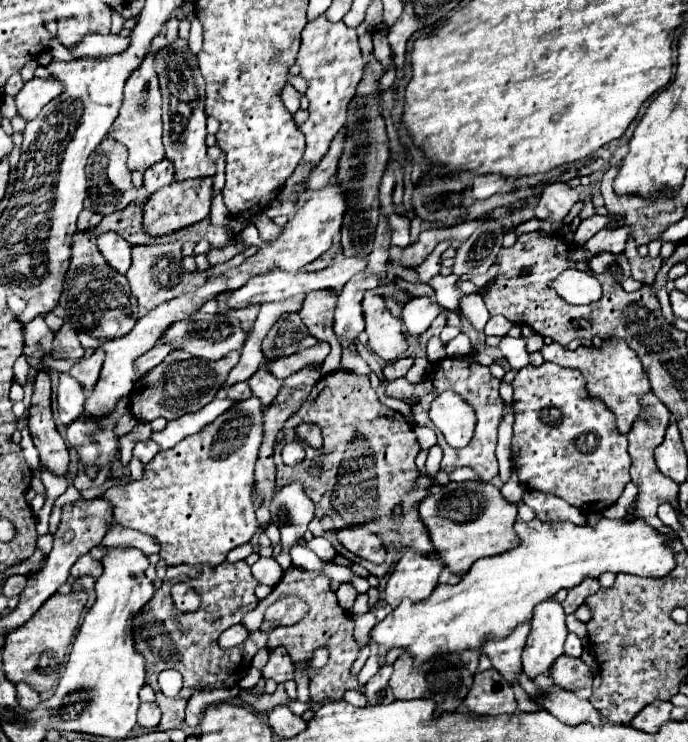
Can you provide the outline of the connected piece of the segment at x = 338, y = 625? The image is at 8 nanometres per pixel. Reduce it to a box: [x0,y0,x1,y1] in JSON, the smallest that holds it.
[268,566,362,702]

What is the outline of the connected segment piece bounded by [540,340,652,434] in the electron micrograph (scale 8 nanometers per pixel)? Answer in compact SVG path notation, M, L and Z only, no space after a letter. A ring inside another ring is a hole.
M606 340L600 348L578 346L576 350L568 350L568 348L560 346L558 342L552 342L552 344L544 346L540 352L550 362L556 362L564 368L580 370L584 380L586 380L588 394L602 400L604 406L616 416L616 426L622 434L630 432L632 424L636 422L636 418L640 416L640 410L642 410L640 408L640 396L648 394L652 390L648 376L642 370L640 358L636 356L636 352L632 352L632 348L628 348L620 340Z

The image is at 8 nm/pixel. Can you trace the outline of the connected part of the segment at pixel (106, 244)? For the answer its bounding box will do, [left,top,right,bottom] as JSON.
[96,230,130,274]

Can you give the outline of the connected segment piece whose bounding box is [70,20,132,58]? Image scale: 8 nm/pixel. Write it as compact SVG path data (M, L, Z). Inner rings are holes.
M128 20L122 32L116 34L88 34L74 48L70 48L72 56L108 56L122 52L128 46L128 32L132 28L132 20Z

